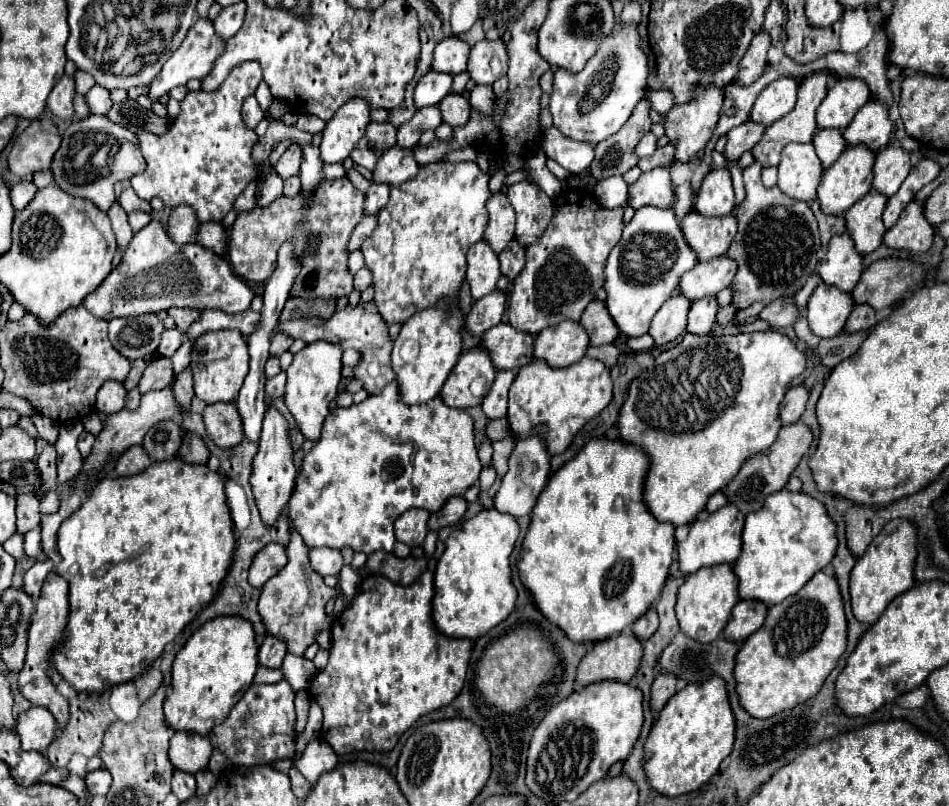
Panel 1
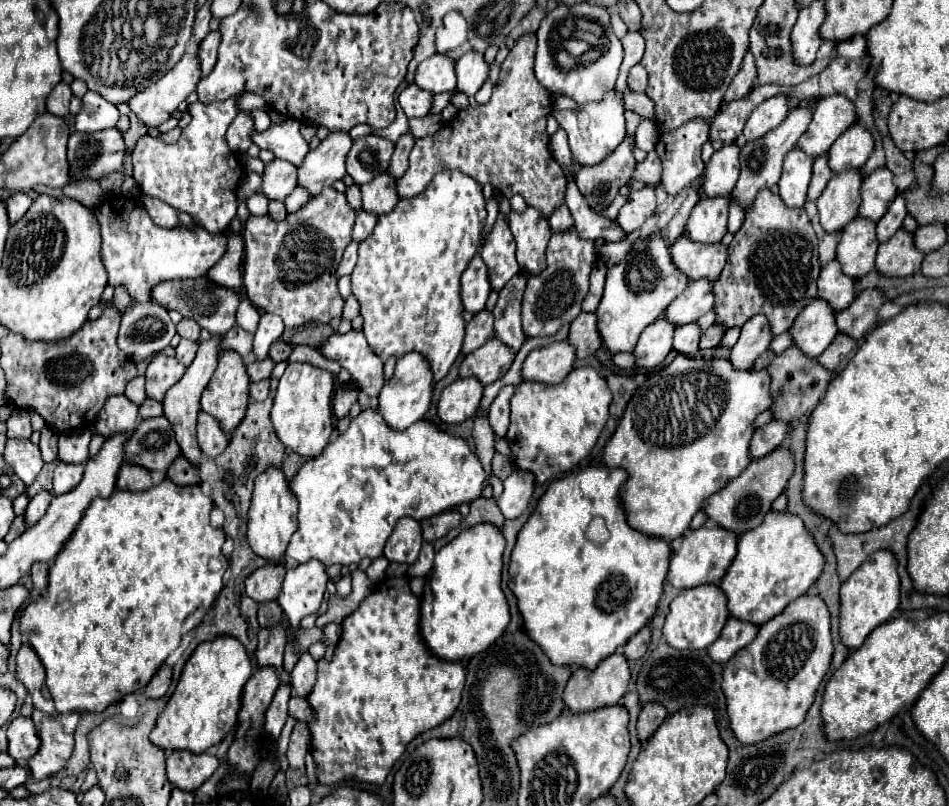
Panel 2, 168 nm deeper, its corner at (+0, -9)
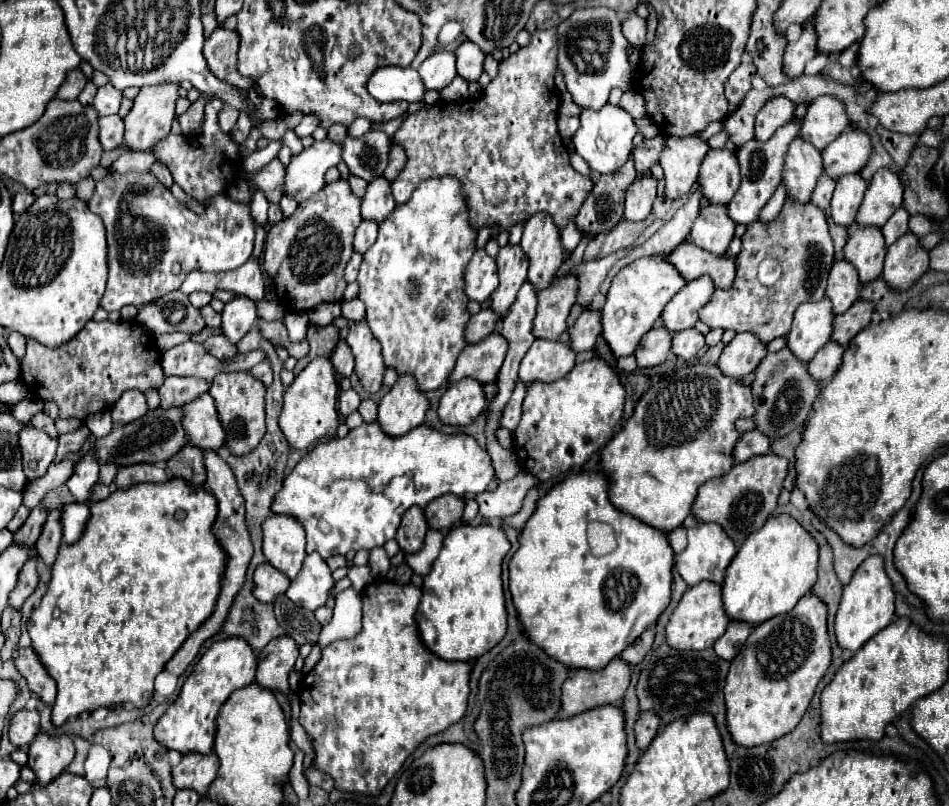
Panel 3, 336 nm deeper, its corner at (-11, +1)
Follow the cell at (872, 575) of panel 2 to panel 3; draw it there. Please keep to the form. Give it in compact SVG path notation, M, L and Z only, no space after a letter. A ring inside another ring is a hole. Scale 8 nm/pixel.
M878 554L866 558L858 566L858 570L854 572L854 578L850 580L850 584L844 586L844 592L842 592L840 608L838 608L836 622L834 622L836 640L840 648L848 648L856 652L858 648L864 646L866 640L870 640L876 632L886 628L894 620L894 614L896 614L894 600L896 600L896 594L892 590L892 580L888 578L884 570L884 558L880 558Z

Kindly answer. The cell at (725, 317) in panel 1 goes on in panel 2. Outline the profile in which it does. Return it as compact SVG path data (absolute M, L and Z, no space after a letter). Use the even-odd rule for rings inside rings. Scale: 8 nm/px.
M707 328L707 330L703 330L701 332L701 342L699 342L699 346L705 350L705 348L715 348L719 342L721 342L721 338L723 338L723 332L719 330L719 328Z

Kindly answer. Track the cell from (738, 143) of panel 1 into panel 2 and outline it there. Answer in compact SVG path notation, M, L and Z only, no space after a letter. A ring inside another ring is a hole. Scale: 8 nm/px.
M727 144L719 152L713 152L713 156L705 164L705 172L703 172L701 190L705 196L729 198L729 192L733 190L733 184L737 182L737 176L739 176L737 154L739 154L737 144Z

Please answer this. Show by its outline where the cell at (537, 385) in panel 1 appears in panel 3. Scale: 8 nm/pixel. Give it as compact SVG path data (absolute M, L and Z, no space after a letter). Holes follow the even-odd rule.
M594 358L582 364L576 364L568 376L556 382L532 382L528 384L528 394L524 398L524 412L518 428L514 430L514 446L522 470L538 476L540 482L552 480L572 466L582 466L594 452L602 450L604 444L612 438L614 428L618 426L624 410L624 386L620 384L618 374L608 366L606 360Z

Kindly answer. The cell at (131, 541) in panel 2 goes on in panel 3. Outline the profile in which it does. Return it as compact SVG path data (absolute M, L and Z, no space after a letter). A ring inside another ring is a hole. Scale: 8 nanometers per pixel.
M172 478L164 484L136 484L126 490L116 490L108 498L92 504L92 522L88 522L84 536L76 544L62 544L58 552L58 560L52 566L52 580L42 596L42 602L38 608L32 610L28 620L28 632L32 638L32 648L38 652L42 664L48 668L50 676L58 684L58 696L52 710L52 722L60 726L70 716L78 716L82 712L92 712L98 706L112 708L120 704L134 704L136 708L146 708L154 694L154 678L164 670L164 664L176 654L176 650L182 646L182 642L212 614L216 606L216 598L220 594L220 582L222 582L226 565L226 554L216 538L212 538L212 518L216 518L216 500L208 490L198 486L188 486L184 478Z

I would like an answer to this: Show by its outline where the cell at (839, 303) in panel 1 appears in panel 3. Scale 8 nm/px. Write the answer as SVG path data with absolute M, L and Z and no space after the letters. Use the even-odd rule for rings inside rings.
M824 296L820 302L804 302L798 306L792 322L792 330L786 336L786 346L804 362L810 362L814 354L832 338L834 312L832 302Z

